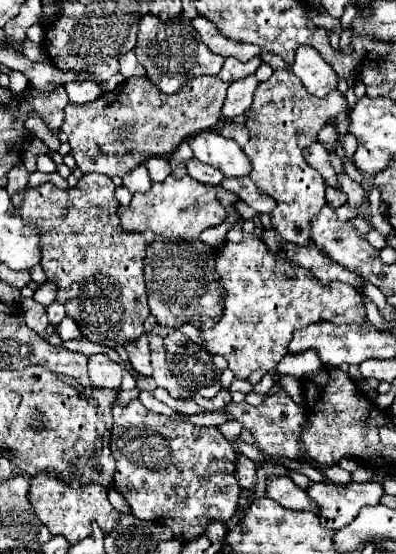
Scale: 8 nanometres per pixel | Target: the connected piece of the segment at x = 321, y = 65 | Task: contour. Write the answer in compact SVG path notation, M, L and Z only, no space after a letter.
M299 47L295 63L291 65L291 73L295 73L307 93L325 97L337 89L337 73L329 63L311 47Z

